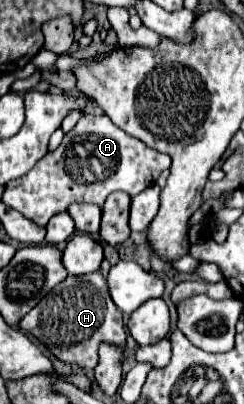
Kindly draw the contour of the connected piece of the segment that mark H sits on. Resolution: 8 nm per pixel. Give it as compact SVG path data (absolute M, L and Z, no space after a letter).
M101 272L67 276L47 296L43 296L29 314L19 320L19 328L33 334L61 362L77 364L83 370L93 370L97 366L101 342L111 342L117 348L127 346L123 314L111 300Z

